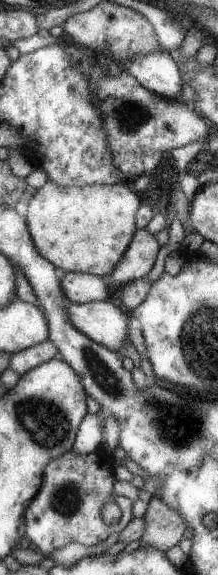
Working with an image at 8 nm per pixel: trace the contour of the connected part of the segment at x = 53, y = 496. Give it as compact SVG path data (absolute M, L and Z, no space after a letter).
M68 452L50 460L45 468L41 490L25 512L25 526L21 528L25 544L44 555L50 555L52 551L70 543L80 543L84 546L100 544L110 534L124 530L134 518L130 499L118 502L122 513L118 523L106 524L102 520L102 506L112 496L116 484L114 470L110 468L112 468L112 458L106 460L97 452L88 455L75 455Z

